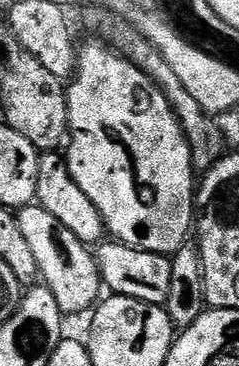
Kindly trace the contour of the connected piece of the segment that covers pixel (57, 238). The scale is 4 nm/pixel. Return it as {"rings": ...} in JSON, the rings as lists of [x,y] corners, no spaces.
{"rings":[[[40,206],[19,208],[16,215],[24,239],[28,241],[28,246],[36,257],[41,283],[55,295],[56,306],[63,317],[70,318],[77,312],[89,313],[99,303],[104,292],[95,253],[87,244],[80,242],[80,238],[76,238],[76,234],[72,234],[68,226],[60,226],[60,221]]]}

